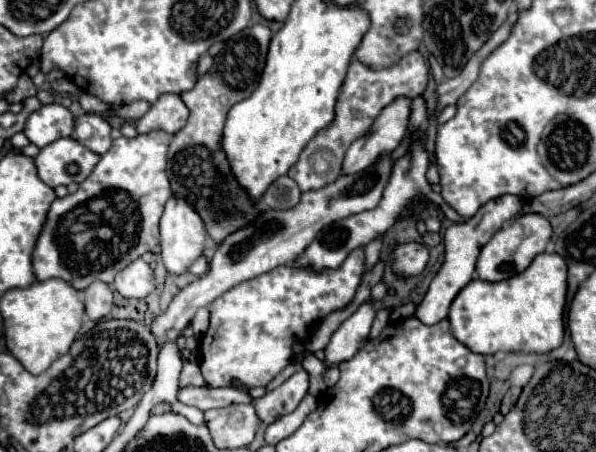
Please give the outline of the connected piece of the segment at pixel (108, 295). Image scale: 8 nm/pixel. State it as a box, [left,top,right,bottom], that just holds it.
[81,283,113,321]

